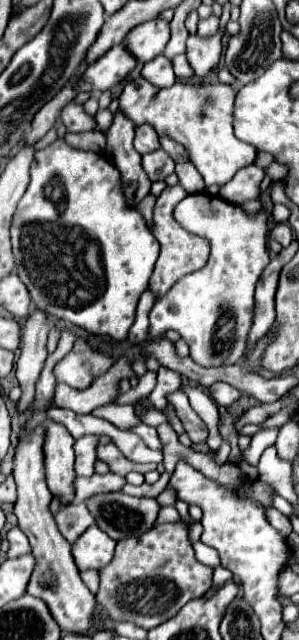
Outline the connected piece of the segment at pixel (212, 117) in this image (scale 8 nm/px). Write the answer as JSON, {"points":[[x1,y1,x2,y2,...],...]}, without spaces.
{"points":[[143,77,131,79,119,97,121,111,131,117,135,125,149,123,159,135,169,135,177,143,185,145,189,159,201,173,205,185,225,185,231,177,255,161,255,147,239,141,233,135,233,103,235,87,231,85,193,85,181,83,167,89,157,89]]}

